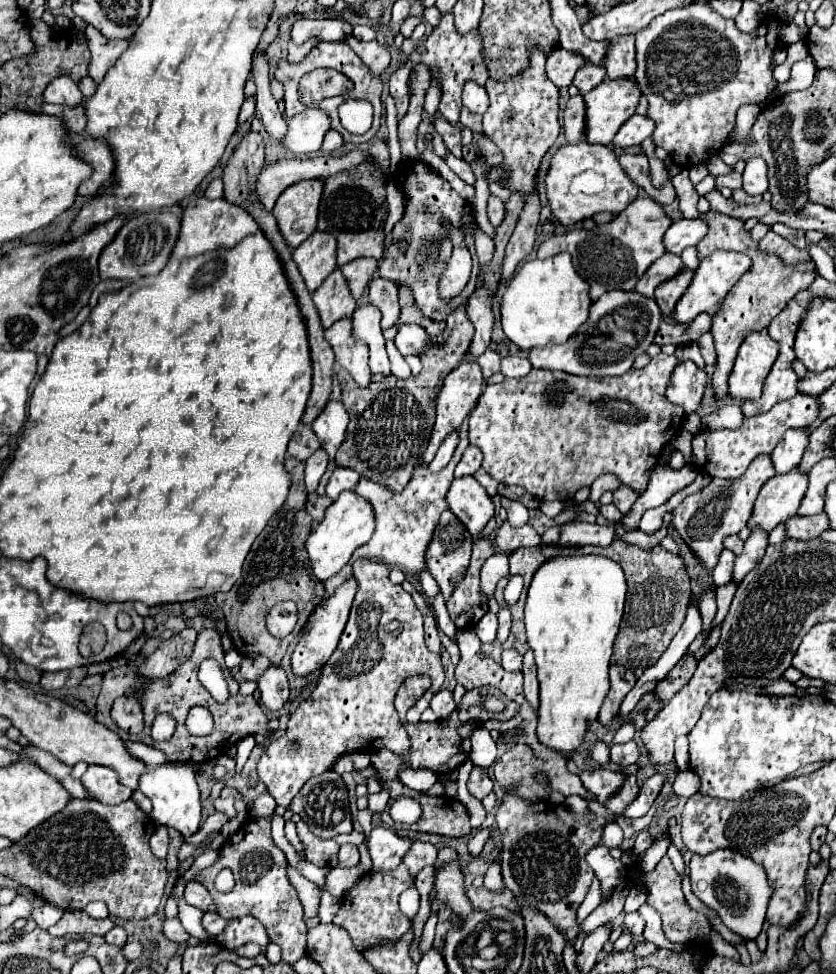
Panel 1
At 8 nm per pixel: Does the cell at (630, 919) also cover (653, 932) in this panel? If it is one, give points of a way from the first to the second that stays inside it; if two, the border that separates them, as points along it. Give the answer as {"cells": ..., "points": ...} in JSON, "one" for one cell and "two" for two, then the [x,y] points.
{"cells":"two","points":[[638,911],[638,913],[645,919],[645,927],[642,939]]}

